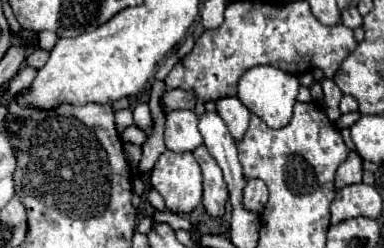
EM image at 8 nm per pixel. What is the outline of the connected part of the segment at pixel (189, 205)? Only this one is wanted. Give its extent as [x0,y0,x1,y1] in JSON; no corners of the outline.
[151,150,203,216]

